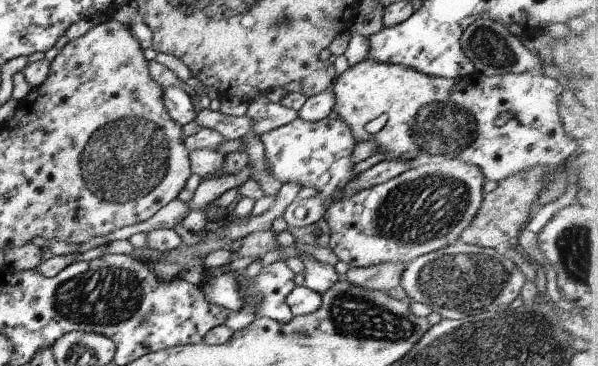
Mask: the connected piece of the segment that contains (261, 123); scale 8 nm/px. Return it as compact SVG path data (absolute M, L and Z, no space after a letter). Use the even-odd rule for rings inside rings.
M254 96L254 99L247 104L244 115L252 120L250 133L258 137L264 132L275 130L297 118L296 110L284 107L279 103L268 101L263 106L263 96ZM259 102L261 102L261 106L259 106Z

